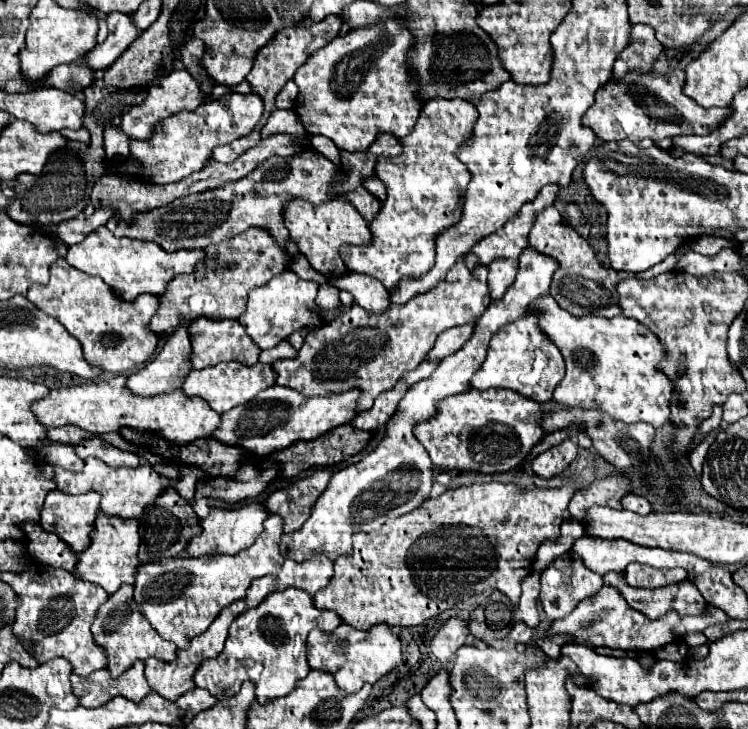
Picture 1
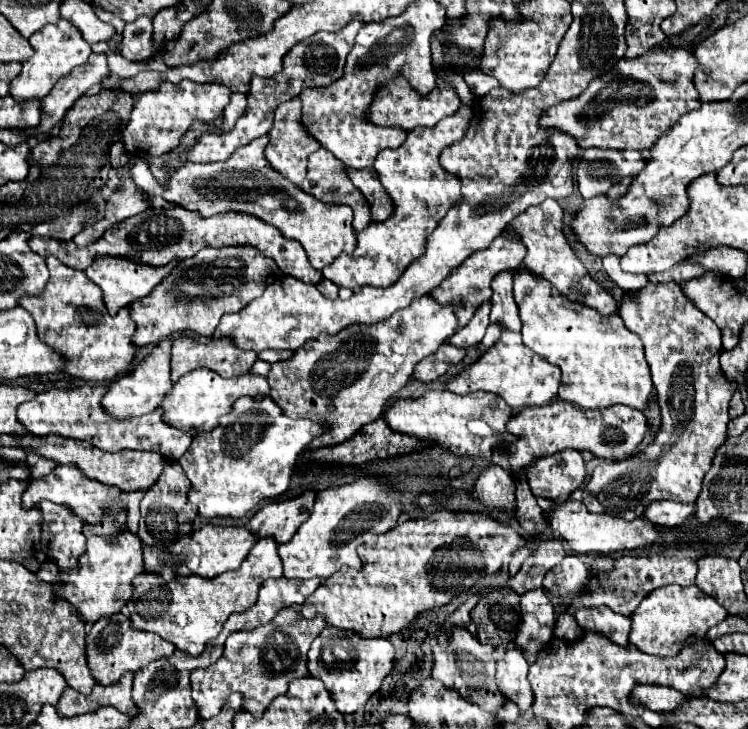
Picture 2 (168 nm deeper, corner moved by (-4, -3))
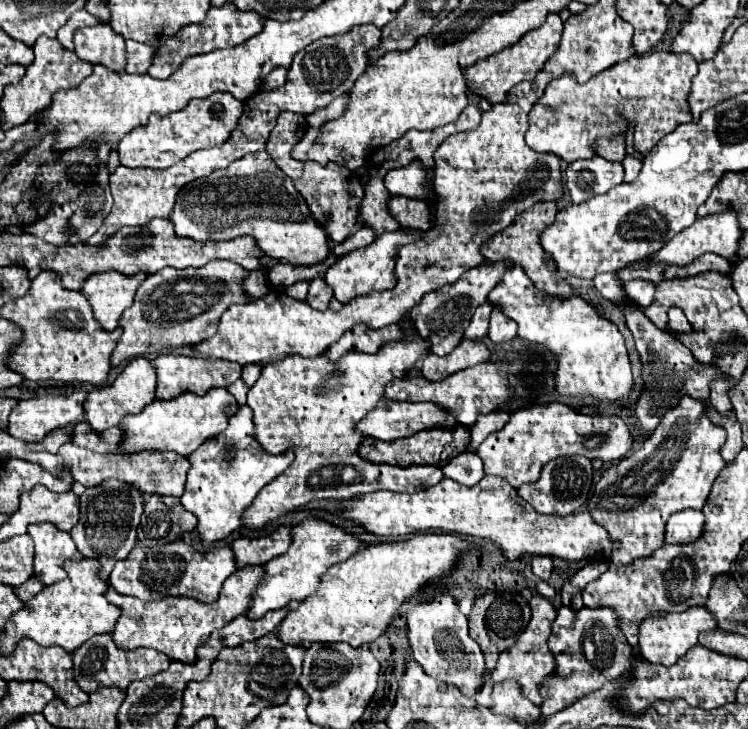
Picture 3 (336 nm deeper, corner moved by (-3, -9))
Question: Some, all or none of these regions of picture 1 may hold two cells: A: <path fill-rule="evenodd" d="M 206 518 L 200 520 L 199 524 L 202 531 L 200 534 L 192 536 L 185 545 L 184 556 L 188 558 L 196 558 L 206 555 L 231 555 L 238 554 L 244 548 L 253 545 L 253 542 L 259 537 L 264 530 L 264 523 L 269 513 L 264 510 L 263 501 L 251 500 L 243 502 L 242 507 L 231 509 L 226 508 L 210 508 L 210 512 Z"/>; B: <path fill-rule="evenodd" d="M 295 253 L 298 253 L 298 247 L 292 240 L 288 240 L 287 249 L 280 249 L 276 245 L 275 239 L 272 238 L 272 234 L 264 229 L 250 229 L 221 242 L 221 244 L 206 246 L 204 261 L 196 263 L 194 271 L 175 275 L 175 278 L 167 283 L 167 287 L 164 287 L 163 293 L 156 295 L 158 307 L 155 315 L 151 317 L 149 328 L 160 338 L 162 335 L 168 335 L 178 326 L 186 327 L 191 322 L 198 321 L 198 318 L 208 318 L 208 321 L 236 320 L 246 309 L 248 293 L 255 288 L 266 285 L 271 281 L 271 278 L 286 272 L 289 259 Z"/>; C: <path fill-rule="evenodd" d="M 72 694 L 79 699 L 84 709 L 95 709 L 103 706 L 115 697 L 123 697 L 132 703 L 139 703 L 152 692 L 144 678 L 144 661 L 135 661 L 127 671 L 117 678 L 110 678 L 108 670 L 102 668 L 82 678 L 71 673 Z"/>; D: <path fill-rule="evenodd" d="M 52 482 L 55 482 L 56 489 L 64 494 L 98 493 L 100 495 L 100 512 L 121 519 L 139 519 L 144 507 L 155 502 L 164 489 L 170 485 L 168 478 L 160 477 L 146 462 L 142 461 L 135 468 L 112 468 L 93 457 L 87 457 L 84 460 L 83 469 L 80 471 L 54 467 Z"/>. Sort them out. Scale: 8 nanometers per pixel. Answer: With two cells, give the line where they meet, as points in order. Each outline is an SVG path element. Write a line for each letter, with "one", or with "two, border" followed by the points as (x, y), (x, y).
A: one
B: one
C: one
D: one

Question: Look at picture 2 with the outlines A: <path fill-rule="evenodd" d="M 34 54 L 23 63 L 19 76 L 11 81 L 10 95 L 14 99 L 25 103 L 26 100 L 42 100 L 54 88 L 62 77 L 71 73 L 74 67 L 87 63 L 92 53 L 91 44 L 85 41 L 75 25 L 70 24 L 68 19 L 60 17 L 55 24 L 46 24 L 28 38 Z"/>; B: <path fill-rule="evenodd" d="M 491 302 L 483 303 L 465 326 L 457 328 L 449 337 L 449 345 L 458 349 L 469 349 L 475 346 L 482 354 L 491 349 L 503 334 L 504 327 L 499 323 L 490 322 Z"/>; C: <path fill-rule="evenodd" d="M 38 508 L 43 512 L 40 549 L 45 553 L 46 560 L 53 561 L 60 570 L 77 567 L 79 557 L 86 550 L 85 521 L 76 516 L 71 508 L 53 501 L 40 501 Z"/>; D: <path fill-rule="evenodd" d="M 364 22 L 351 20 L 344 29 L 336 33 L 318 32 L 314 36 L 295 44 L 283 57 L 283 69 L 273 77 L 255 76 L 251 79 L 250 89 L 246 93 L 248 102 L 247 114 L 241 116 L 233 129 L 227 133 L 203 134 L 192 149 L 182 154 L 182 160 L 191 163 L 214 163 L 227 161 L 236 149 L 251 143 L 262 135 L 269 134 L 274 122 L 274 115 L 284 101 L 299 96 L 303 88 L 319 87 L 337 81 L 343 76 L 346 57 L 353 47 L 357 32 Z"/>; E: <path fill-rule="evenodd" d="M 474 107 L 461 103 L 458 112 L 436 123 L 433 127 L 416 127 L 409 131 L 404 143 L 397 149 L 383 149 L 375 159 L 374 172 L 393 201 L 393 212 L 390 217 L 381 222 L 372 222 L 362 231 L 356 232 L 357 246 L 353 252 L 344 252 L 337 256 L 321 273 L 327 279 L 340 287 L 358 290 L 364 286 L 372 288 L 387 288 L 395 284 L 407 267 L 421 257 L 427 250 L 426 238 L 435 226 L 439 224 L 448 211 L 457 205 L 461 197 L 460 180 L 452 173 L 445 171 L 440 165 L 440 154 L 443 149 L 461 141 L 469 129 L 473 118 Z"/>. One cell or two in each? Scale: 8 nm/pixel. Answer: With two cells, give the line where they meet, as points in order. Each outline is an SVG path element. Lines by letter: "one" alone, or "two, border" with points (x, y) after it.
A: one
B: two, border (490, 322), (486, 326), (482, 339), (476, 346)
C: one
D: one
E: one

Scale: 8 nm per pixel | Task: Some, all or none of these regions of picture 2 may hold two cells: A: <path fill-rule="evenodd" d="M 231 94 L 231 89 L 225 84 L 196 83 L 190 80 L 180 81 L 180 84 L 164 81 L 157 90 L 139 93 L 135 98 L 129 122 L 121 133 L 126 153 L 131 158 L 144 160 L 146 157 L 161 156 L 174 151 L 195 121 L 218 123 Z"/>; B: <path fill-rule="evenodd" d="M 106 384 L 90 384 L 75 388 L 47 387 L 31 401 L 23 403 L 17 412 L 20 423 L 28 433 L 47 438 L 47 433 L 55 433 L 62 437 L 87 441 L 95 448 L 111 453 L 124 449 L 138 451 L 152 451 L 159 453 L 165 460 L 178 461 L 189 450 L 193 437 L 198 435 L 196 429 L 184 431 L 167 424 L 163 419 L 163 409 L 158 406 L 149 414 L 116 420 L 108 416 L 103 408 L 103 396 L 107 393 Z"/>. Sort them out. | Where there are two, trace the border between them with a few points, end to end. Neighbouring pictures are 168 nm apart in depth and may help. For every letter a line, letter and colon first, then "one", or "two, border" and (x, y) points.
A: one
B: one

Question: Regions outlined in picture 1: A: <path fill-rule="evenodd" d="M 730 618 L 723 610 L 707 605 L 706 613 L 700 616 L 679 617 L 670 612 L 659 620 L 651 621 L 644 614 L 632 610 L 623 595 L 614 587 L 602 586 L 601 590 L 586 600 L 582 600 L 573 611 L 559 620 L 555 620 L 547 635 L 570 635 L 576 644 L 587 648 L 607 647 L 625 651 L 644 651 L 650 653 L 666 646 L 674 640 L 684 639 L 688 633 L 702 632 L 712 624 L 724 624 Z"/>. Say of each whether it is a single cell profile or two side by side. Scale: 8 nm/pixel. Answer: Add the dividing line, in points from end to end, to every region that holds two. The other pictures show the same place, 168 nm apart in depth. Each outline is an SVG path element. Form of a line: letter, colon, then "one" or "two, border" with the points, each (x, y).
A: one

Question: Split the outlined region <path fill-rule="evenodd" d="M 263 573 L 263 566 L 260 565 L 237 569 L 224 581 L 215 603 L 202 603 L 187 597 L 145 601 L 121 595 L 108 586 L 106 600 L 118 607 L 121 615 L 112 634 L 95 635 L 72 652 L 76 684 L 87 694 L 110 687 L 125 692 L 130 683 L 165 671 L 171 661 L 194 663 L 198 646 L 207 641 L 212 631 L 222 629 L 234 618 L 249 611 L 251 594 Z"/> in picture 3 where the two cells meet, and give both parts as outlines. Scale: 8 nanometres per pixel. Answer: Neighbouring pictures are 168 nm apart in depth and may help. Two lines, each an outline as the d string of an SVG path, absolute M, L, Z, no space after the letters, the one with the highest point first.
M249 566L237 569L224 581L220 595L215 603L202 603L187 597L164 597L158 601L140 600L137 597L121 595L108 586L107 602L121 611L112 640L120 649L152 648L160 651L171 661L192 664L197 659L197 648L202 646L212 631L222 629L230 621L249 611L251 594L258 585L263 566Z
M111 634L95 635L71 655L76 684L87 694L110 687L117 687L119 691L125 692L130 683L161 673L171 663L169 657L152 648L120 649L114 644Z

